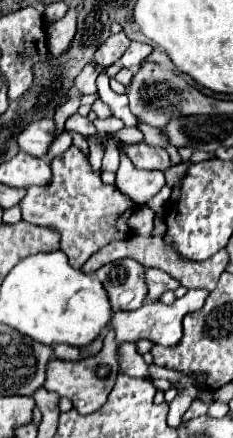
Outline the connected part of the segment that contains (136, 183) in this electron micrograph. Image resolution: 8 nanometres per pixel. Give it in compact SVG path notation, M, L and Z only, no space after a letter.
M121 150L121 164L119 164L119 170L117 170L115 184L135 204L143 206L165 186L165 176L163 176L163 172L137 170L131 164L131 160L127 158L127 154L123 154L123 150Z

